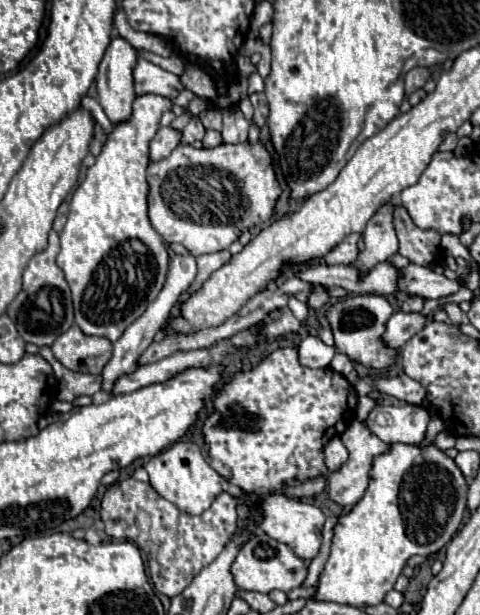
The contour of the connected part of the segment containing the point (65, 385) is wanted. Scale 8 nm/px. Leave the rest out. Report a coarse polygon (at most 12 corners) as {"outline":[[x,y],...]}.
{"outline":[[48,347],[40,355],[56,375],[57,399],[74,401],[102,389],[102,377],[66,369]]}

